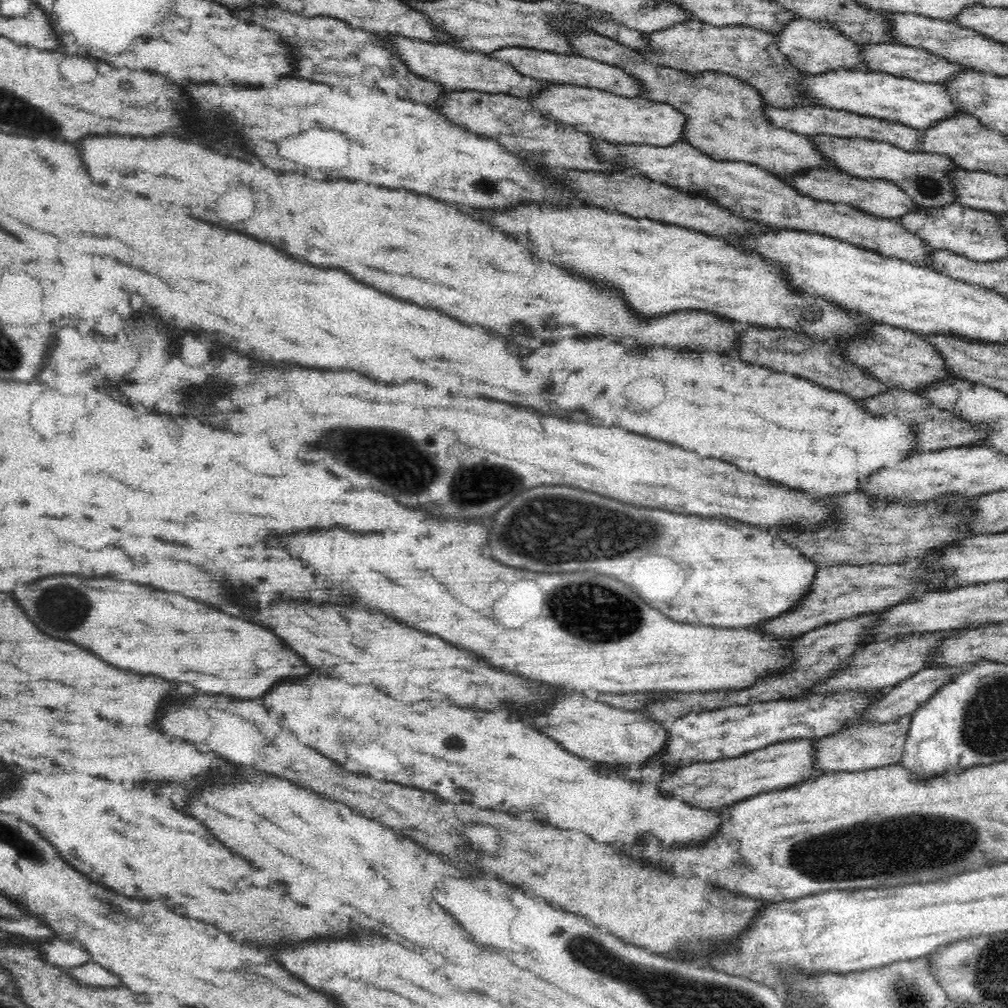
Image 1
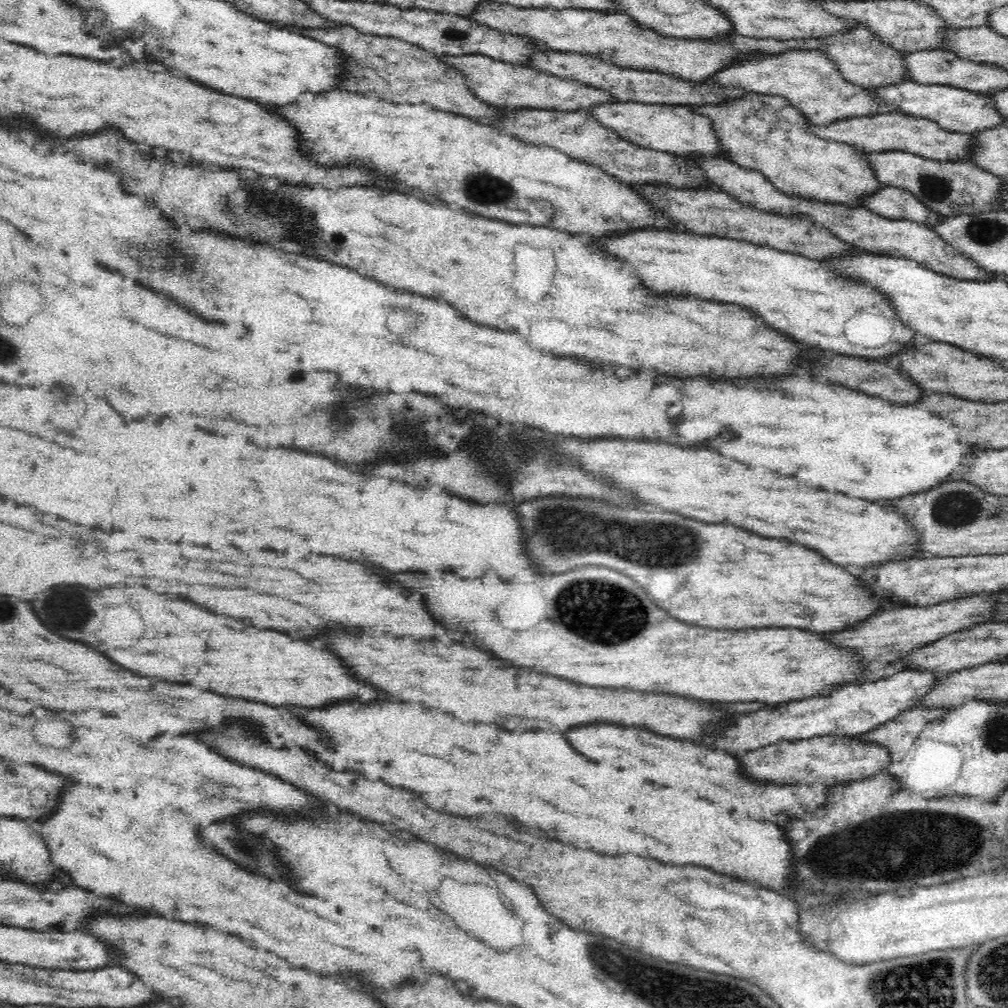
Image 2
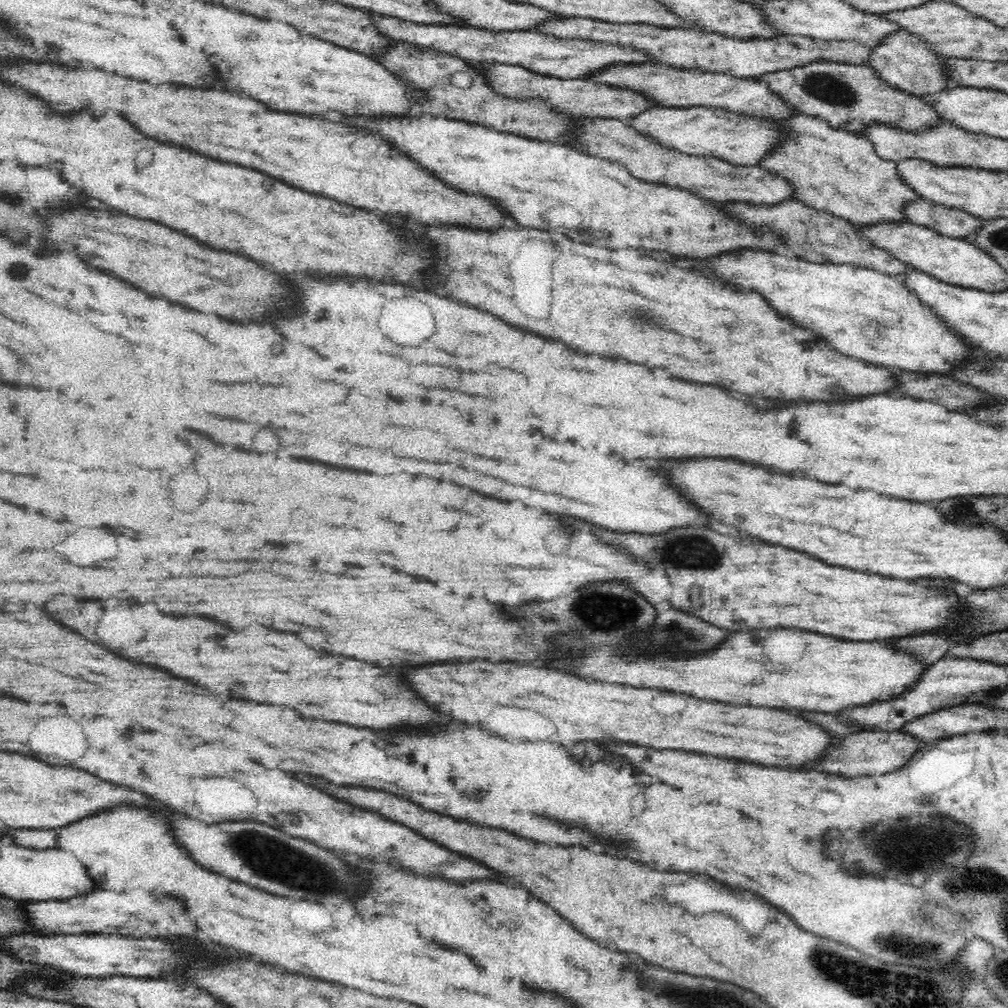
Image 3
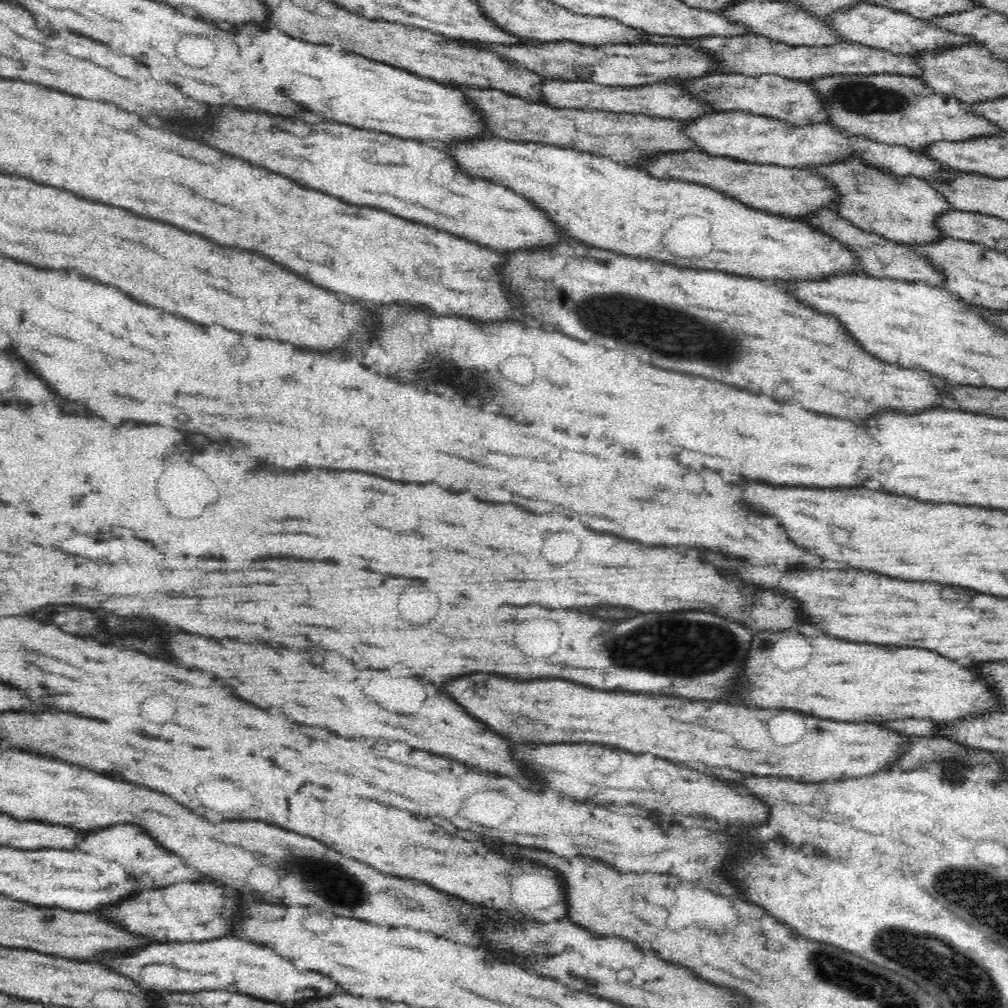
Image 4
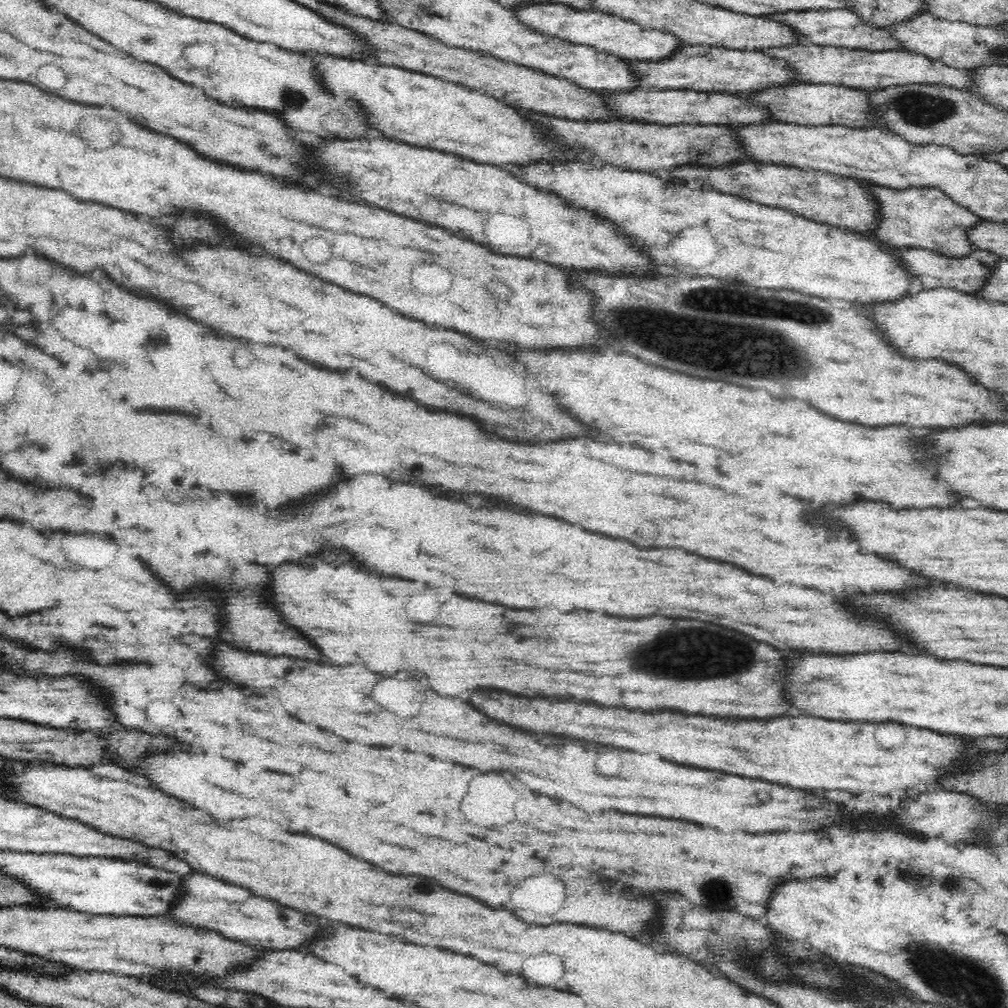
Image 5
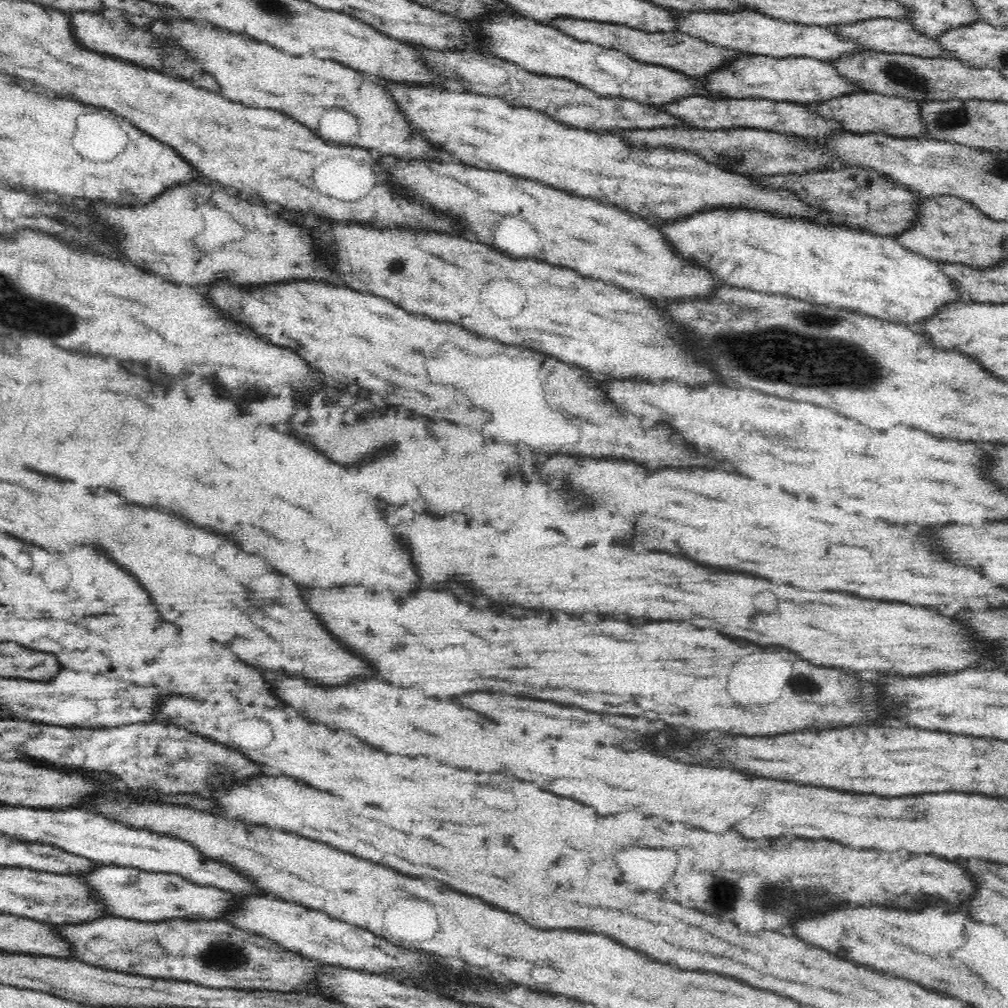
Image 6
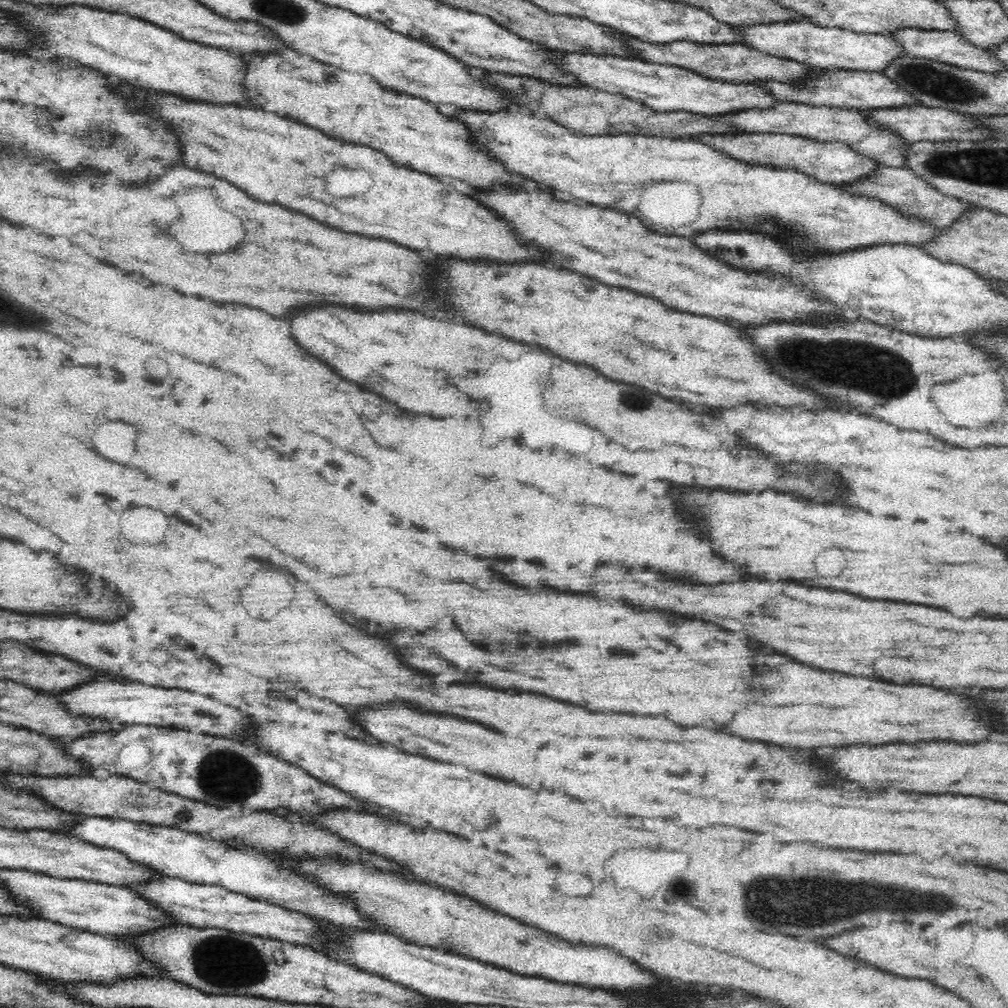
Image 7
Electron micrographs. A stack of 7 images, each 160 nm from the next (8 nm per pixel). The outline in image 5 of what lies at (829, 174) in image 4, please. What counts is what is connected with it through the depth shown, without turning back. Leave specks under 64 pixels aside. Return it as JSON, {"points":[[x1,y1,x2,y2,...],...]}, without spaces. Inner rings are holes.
{"points":[[872,186,880,199,883,224,874,235,886,246,896,250,925,249,952,258,967,257,977,247,971,234,984,219,979,214,956,204,938,189,894,190,884,186]]}

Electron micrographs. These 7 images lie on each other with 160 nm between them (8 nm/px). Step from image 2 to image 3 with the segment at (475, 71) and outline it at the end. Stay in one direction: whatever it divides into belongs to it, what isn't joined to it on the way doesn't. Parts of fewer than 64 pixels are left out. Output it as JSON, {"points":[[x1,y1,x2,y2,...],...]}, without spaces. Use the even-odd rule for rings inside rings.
{"points":[[488,63,484,77,492,83,492,87,510,98,542,99,564,113,580,115,590,118,610,118,629,120,640,116,646,110,656,108,660,104,647,94,632,89,608,85,608,83,592,81,590,79,570,79,548,77,521,66]]}

